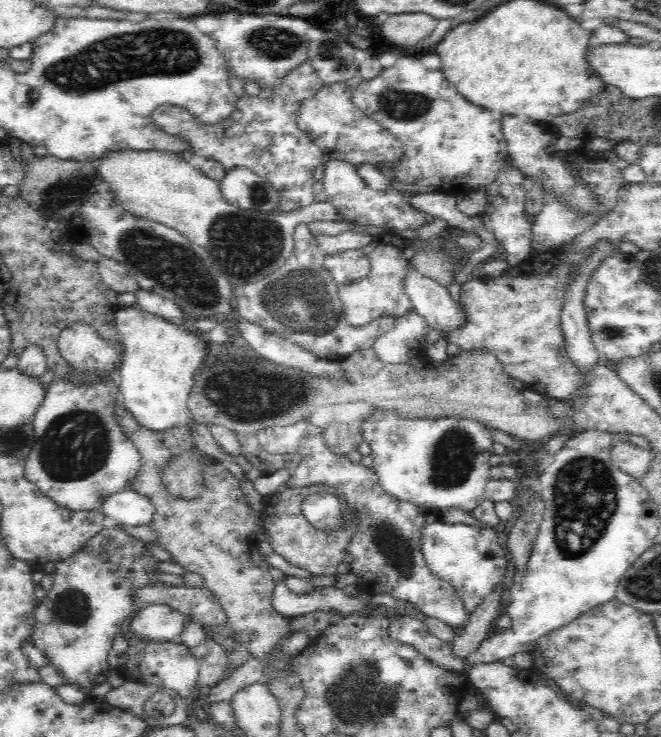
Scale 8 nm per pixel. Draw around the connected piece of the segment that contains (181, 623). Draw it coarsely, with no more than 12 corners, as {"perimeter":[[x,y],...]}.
{"perimeter":[[167,604],[138,612],[125,638],[178,641],[190,616]]}

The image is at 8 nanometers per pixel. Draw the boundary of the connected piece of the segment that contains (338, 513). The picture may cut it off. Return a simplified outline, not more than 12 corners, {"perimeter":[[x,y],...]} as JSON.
{"perimeter":[[333,491],[316,492],[302,515],[316,528],[330,529],[344,506]]}

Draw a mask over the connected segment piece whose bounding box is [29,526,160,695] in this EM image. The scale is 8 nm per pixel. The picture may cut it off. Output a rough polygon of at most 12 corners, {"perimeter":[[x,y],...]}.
{"perimeter":[[106,526],[57,562],[29,642],[88,695],[108,682],[131,590],[160,584]]}

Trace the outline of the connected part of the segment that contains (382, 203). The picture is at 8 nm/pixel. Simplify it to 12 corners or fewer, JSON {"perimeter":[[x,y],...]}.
{"perimeter":[[325,160],[323,183],[342,221],[385,232],[440,218],[420,192],[372,189],[357,167]]}

